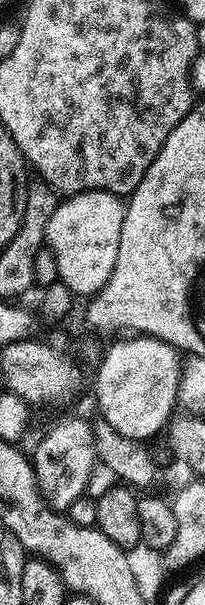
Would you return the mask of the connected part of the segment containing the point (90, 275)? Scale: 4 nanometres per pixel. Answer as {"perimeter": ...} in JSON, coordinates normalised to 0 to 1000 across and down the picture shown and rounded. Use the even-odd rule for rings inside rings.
{"perimeter":[[[380,317],[302,329],[249,367],[229,367],[220,403],[268,420],[278,460],[351,479],[361,491],[449,493],[541,460],[561,446],[561,426],[580,426],[580,393],[600,387],[600,360],[615,332],[537,317]]]}

